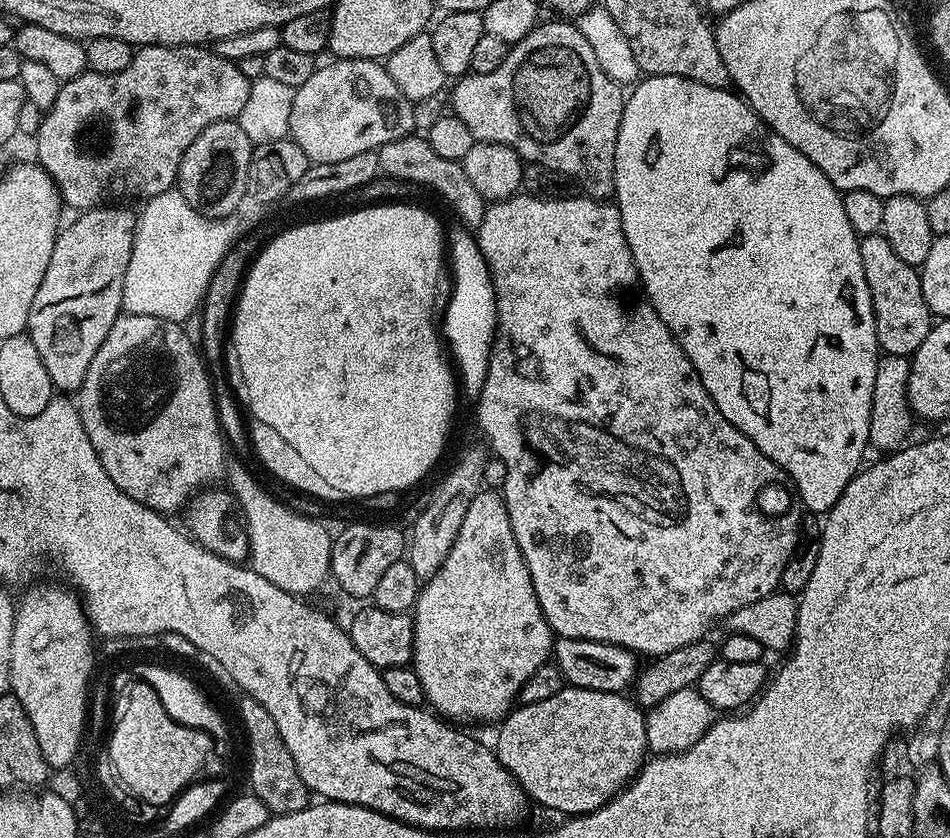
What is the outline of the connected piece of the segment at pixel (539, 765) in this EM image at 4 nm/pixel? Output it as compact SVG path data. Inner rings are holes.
M565 686L554 698L546 698L546 702L513 707L499 725L494 751L502 766L522 786L529 801L536 803L537 800L544 808L564 812L565 817L584 816L620 793L640 771L650 752L645 717L645 709L627 695Z

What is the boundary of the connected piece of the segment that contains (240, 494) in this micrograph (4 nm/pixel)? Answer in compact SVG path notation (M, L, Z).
M232 458L226 464L226 484L236 501L243 510L244 520L247 523L249 563L256 573L261 574L267 581L273 582L279 589L286 590L292 595L304 596L318 587L324 580L327 581L331 573L333 535L324 525L316 520L298 516L276 500L252 477L252 472L243 464L243 459Z

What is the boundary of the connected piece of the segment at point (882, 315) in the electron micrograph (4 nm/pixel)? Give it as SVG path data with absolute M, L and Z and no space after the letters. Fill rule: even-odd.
M883 234L865 236L860 242L862 274L866 274L866 286L870 290L870 302L874 310L874 330L880 351L886 355L911 358L922 346L926 334L930 334L934 317L922 298L922 282L919 271L913 265L902 262L894 254L894 246Z

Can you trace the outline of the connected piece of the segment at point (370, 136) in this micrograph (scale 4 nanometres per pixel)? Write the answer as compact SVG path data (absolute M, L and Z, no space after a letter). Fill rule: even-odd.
M339 58L331 61L333 64L317 67L314 74L310 74L307 82L302 82L302 86L296 89L294 94L294 110L290 110L290 126L288 127L290 139L298 146L302 146L302 150L308 156L312 164L337 164L342 162L342 158L354 158L354 154L362 154L378 150L386 142L394 142L403 136L413 135L416 124L416 112L413 101L407 100L402 94L402 90L398 90L398 86L394 86L394 78L390 78L387 67L383 63L375 60L341 60Z

